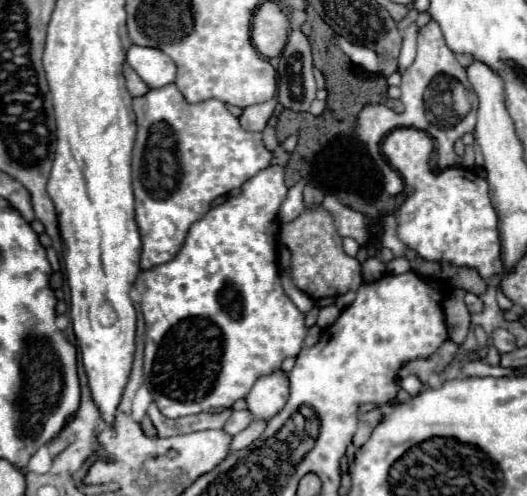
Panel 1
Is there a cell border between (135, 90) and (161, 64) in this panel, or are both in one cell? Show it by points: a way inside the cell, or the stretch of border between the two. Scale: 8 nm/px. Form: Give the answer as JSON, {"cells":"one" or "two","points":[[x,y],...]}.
{"cells":"two","points":[[126,62],[132,67],[132,70],[135,70],[135,73],[139,75],[141,79],[143,79],[143,81],[150,87],[150,89]]}

